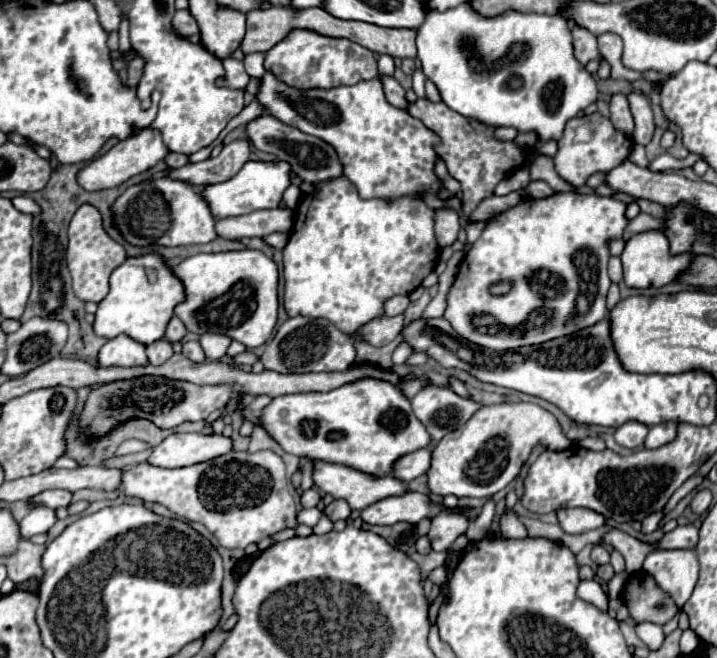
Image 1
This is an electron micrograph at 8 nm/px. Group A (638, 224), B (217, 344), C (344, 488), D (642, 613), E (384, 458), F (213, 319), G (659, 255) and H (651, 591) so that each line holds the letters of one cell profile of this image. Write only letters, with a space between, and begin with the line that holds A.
A
B
C
D H
E
F
G

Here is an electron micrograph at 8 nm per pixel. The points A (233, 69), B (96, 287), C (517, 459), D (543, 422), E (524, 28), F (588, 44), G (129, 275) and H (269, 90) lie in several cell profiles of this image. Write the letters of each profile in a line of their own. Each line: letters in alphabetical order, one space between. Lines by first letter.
A
B
C D
E
F
G
H

